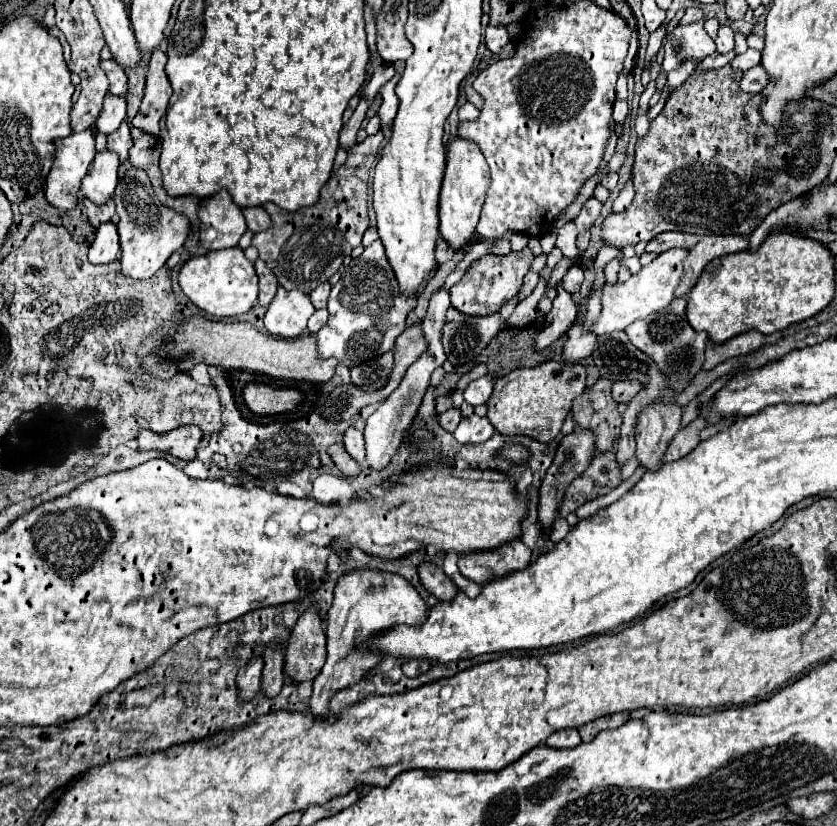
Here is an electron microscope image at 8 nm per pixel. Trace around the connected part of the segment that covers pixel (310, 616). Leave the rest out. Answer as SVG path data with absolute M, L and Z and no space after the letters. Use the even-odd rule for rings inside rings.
M311 607L295 625L285 649L285 675L293 683L313 681L325 663L325 629Z

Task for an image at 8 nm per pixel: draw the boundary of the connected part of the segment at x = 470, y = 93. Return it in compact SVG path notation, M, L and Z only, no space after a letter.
M473 73L466 77L464 81L464 90L467 96L467 100L473 103L479 110L483 107L484 101L482 97L472 88L473 81L478 74Z

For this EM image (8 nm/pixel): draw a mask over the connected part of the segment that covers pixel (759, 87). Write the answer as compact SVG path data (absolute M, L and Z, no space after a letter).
M755 65L753 69L745 71L745 77L741 81L741 89L745 89L747 93L761 93L769 81L771 81L771 77L765 73L765 69L761 65Z

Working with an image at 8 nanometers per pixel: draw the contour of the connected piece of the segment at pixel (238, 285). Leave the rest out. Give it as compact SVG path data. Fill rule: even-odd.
M229 247L221 251L209 251L199 257L191 257L179 271L181 291L205 313L215 317L235 317L247 313L257 303L257 273L253 263L245 257L241 247Z

